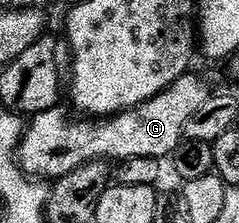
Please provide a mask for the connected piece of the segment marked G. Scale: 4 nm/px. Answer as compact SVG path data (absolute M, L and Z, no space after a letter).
M189 73L158 93L158 97L123 111L121 115L104 117L99 121L76 117L80 119L68 123L63 106L44 111L41 115L31 116L24 137L20 140L20 168L25 175L37 180L55 181L74 173L74 169L82 165L97 161L127 161L132 158L167 160L185 142L190 117L194 117L194 113L206 105L209 97L207 85L195 73Z

